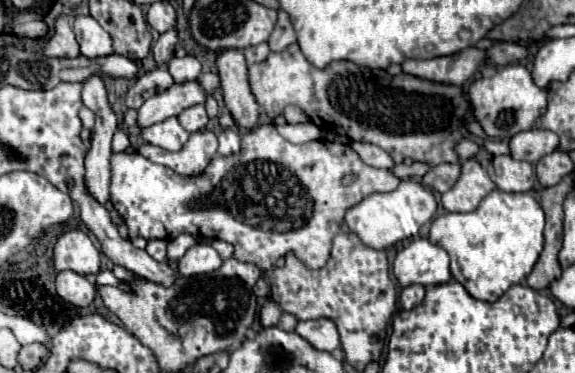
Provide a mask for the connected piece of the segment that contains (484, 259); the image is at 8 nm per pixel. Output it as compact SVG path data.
M492 190L474 212L468 214L454 214L446 212L438 216L430 226L430 240L432 244L442 246L450 254L450 270L456 282L460 282L470 296L476 300L496 302L510 286L524 284L526 276L532 272L542 246L544 246L544 212L540 204L526 192L502 192Z

